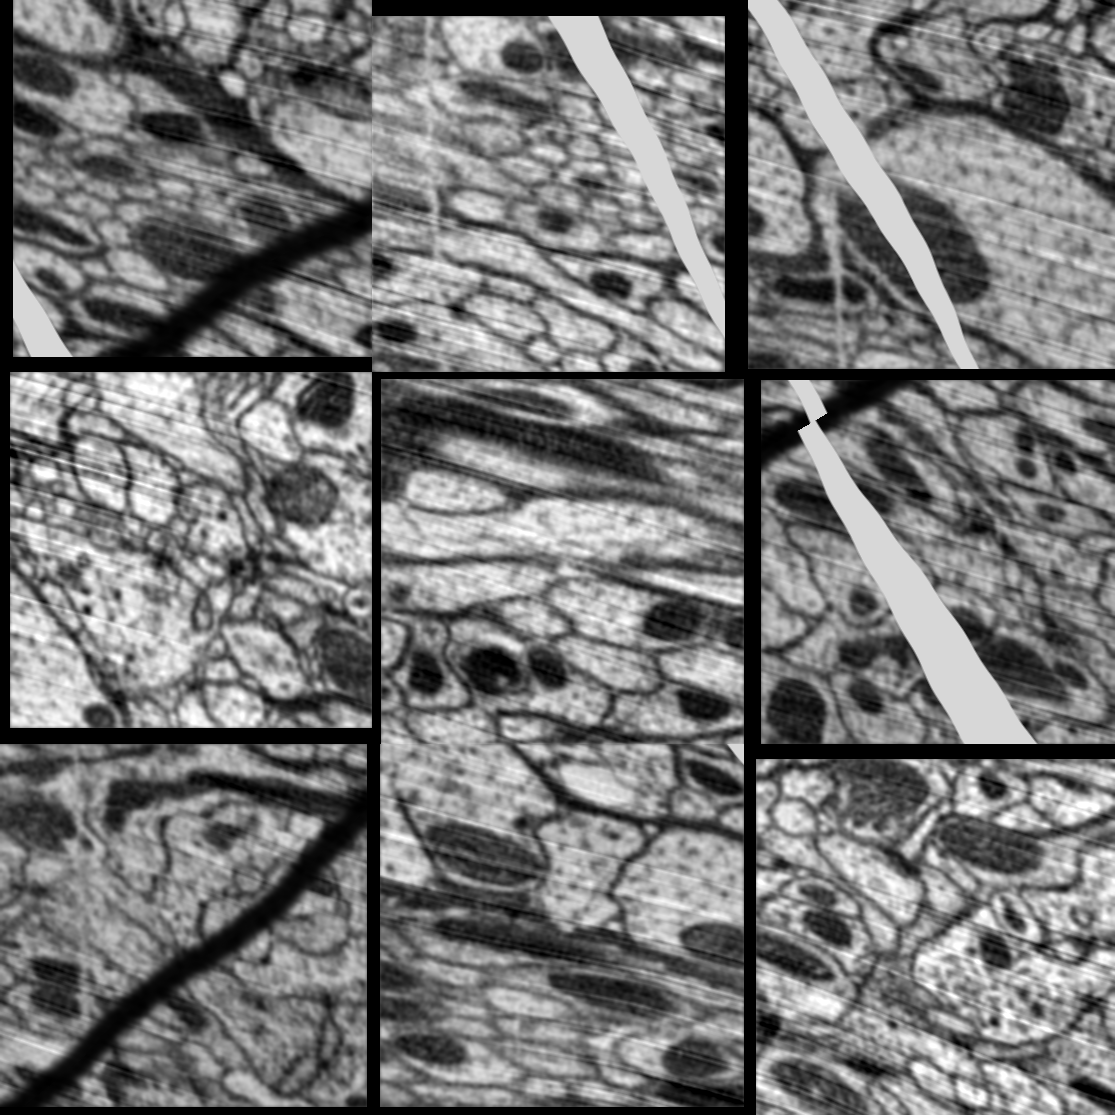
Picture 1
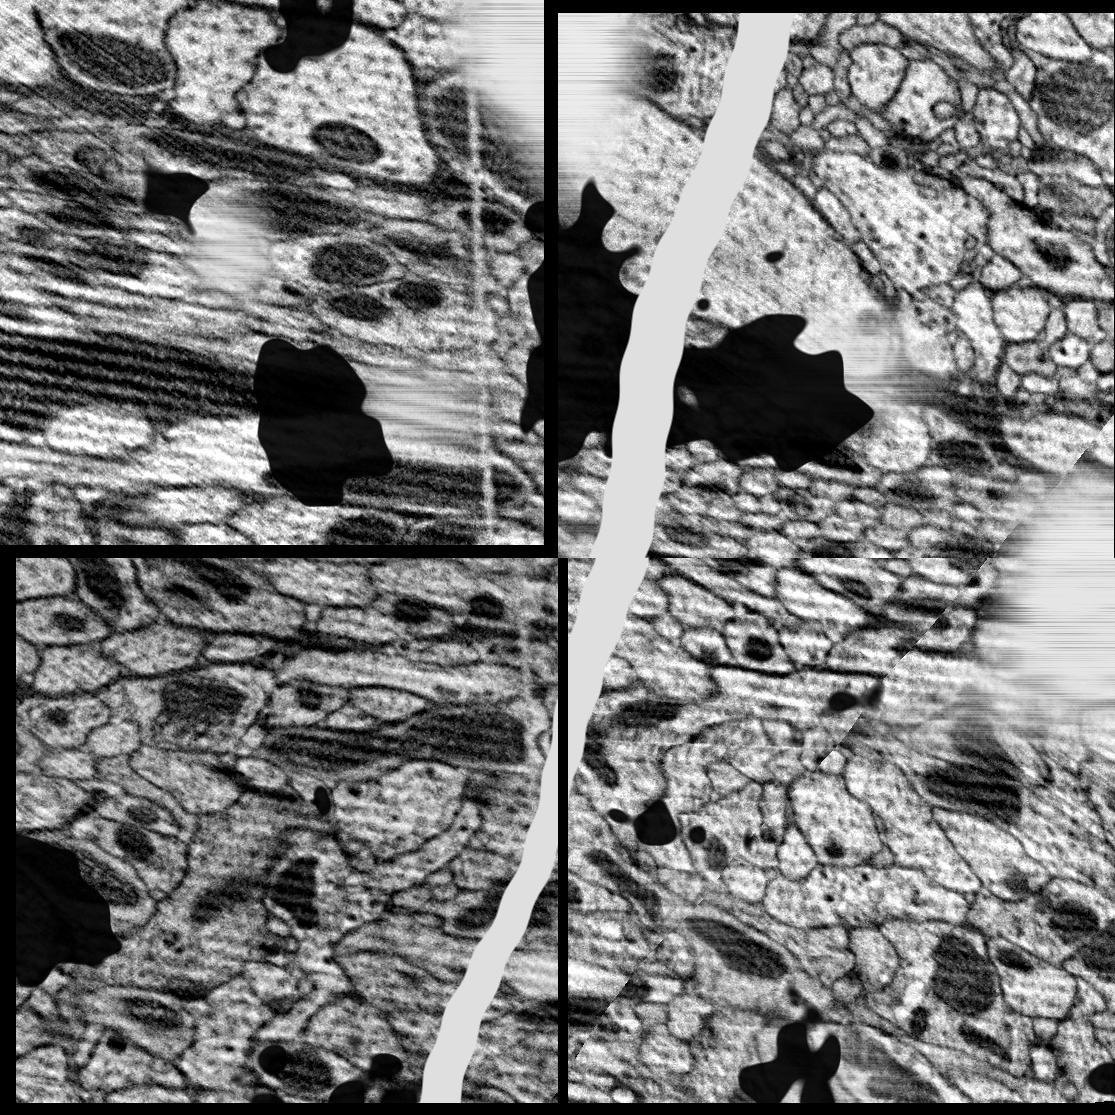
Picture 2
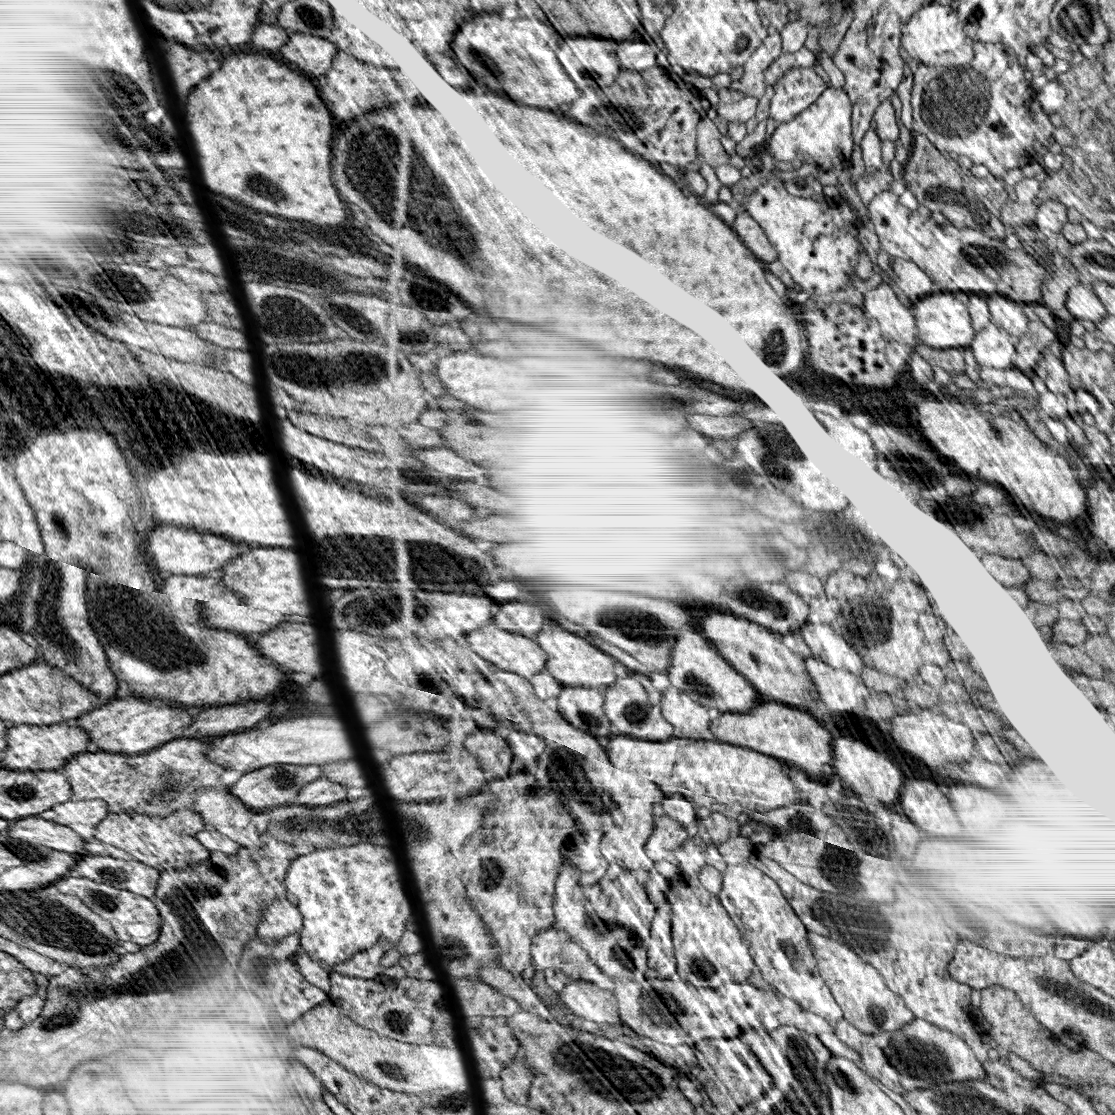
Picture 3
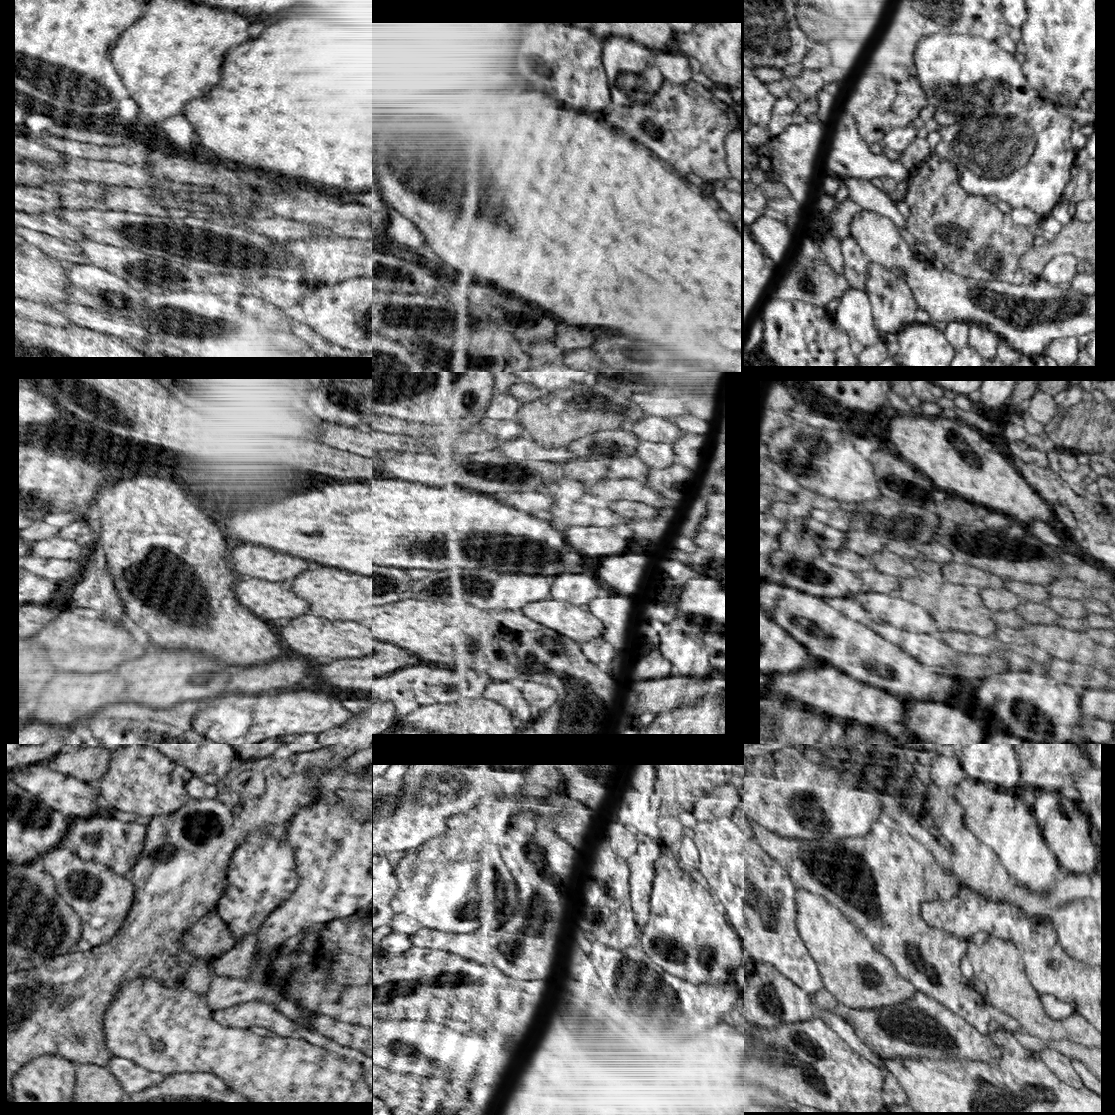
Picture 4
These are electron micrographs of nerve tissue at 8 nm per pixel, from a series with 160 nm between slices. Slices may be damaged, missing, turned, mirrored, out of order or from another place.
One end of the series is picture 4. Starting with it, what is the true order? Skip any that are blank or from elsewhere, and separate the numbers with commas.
4, 3, 2, 1

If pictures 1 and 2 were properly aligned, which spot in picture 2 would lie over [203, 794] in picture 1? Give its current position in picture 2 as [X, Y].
[680, 721]

